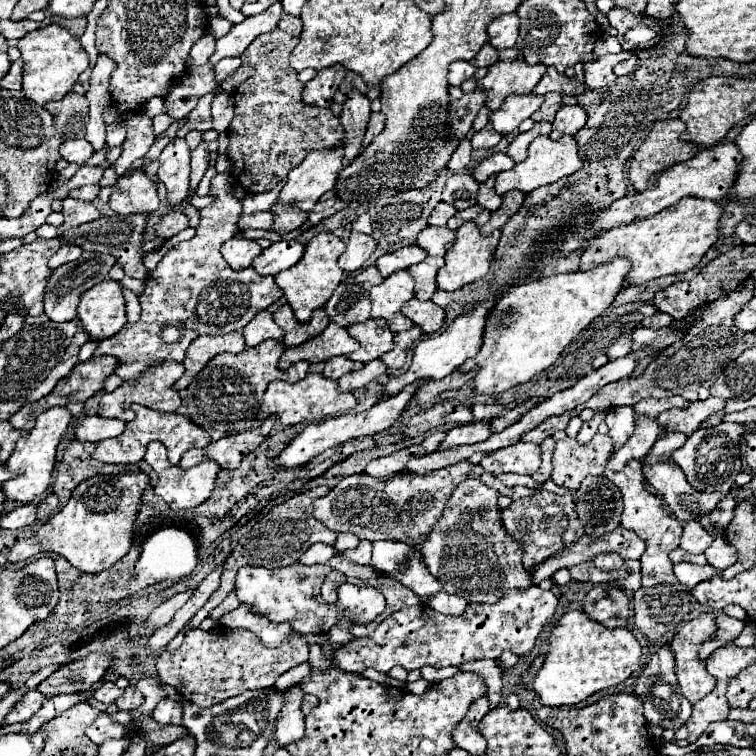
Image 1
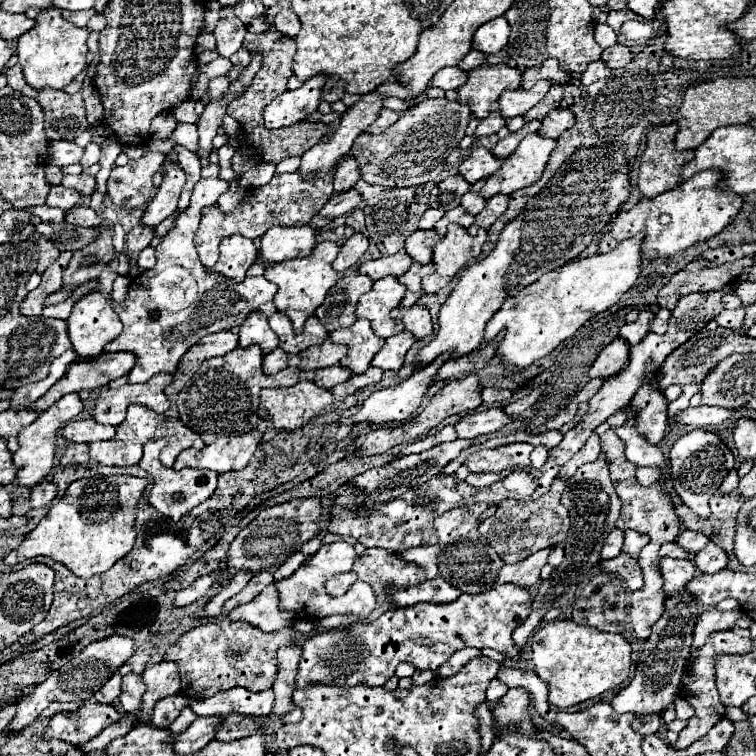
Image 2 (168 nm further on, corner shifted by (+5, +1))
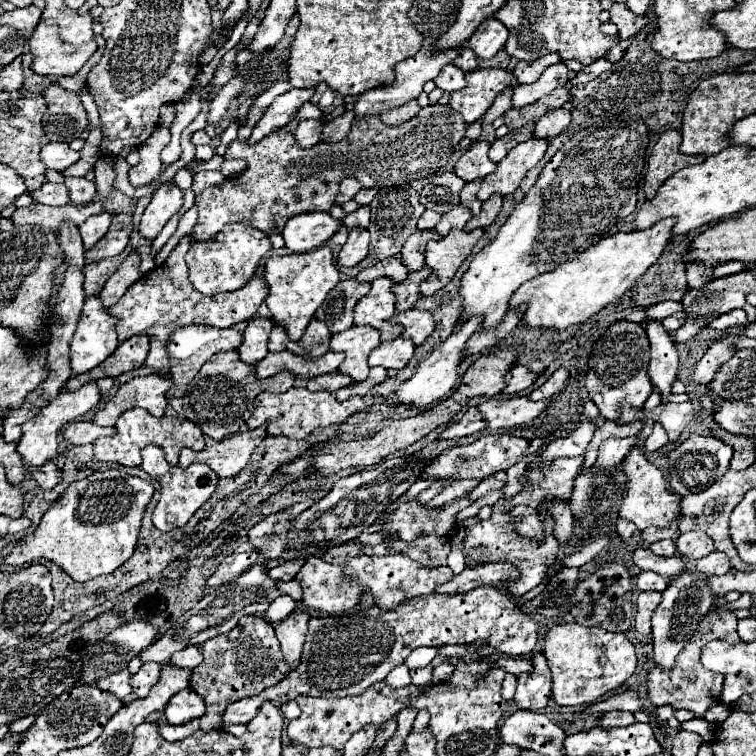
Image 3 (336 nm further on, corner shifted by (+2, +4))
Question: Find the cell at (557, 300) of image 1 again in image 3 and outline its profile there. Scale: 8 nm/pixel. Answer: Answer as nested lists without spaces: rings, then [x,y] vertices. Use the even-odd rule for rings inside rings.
[[[669,217],[669,219],[655,223],[649,229],[643,229],[643,231],[635,231],[635,229],[633,231],[621,231],[621,233],[615,233],[611,237],[601,239],[599,243],[585,249],[579,257],[575,257],[567,263],[561,263],[555,271],[537,275],[535,279],[523,283],[511,299],[511,307],[519,307],[521,303],[525,303],[527,311],[523,315],[523,321],[529,327],[539,327],[539,329],[545,327],[545,329],[553,329],[553,331],[563,331],[569,325],[577,325],[577,323],[587,321],[591,315],[601,311],[605,305],[609,305],[611,301],[621,297],[659,259],[659,255],[663,253],[665,245],[669,243],[669,239],[673,235],[671,233],[673,225],[675,225],[675,221],[673,221],[673,217]]]

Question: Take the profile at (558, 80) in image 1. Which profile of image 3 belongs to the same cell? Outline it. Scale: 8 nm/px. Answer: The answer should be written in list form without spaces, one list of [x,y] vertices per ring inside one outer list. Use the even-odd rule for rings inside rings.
[[[549,53],[541,59],[535,61],[519,61],[517,69],[513,73],[517,73],[517,83],[535,83],[539,79],[539,75],[553,63],[561,61],[561,57],[557,53]]]

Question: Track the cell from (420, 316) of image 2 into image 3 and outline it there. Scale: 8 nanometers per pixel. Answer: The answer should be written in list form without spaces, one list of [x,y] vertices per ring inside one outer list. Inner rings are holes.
[[[411,309],[403,313],[395,313],[391,321],[403,325],[403,337],[411,339],[415,345],[421,345],[435,331],[435,321],[429,311]]]

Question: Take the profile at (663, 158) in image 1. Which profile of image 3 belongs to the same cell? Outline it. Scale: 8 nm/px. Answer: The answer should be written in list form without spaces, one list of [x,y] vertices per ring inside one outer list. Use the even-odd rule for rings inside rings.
[[[667,129],[655,147],[651,149],[651,155],[647,159],[646,173],[644,175],[643,188],[647,199],[653,199],[657,189],[679,169],[703,163],[705,155],[683,155],[679,151],[681,133],[677,129]]]

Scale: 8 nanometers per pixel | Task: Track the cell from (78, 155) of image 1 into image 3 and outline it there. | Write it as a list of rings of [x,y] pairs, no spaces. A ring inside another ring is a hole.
[[[47,143],[41,149],[41,161],[45,163],[47,169],[63,171],[79,159],[81,159],[81,155],[77,151],[73,151],[67,143]]]

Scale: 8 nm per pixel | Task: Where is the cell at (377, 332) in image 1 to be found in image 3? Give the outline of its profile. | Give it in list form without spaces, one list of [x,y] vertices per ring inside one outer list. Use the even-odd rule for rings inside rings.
[[[365,325],[365,327],[351,327],[347,331],[335,333],[331,337],[331,351],[343,351],[345,361],[339,365],[339,373],[353,377],[355,383],[365,381],[369,375],[367,357],[369,353],[379,345],[379,333],[377,329]]]

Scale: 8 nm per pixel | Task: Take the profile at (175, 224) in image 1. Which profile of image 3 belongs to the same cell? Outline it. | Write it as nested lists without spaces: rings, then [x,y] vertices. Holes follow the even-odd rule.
[[[131,251],[127,255],[127,259],[123,261],[121,269],[115,271],[115,275],[105,283],[105,287],[101,289],[99,293],[99,299],[101,303],[109,309],[111,305],[115,305],[121,295],[141,277],[141,271],[139,271],[139,255],[135,251]]]

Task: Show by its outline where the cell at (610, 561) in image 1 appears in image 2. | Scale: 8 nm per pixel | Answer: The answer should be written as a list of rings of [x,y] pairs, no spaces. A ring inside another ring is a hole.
[[[614,528],[614,530],[610,532],[610,536],[606,538],[606,544],[604,544],[602,552],[600,552],[600,558],[602,558],[602,560],[616,558],[616,556],[622,552],[622,542],[624,542],[624,532],[618,530],[618,528]]]

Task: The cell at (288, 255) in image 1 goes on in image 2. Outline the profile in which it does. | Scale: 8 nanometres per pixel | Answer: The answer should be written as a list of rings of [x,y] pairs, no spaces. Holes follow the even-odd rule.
[[[274,226],[262,236],[260,260],[280,264],[286,260],[308,256],[316,244],[316,228],[310,226]]]

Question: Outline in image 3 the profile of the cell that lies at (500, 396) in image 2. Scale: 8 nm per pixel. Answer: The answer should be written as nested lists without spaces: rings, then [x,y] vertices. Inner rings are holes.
[[[517,365],[507,373],[507,387],[503,389],[505,395],[519,395],[523,391],[527,391],[535,381],[537,381],[539,373],[533,373],[529,367]]]

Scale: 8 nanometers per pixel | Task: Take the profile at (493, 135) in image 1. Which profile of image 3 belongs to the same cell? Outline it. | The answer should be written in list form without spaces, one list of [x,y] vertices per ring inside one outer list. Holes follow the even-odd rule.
[[[513,87],[501,91],[501,93],[495,97],[493,105],[487,109],[487,113],[483,115],[483,123],[493,123],[499,115],[503,115],[505,111],[509,111],[509,109],[511,109],[511,95],[513,95]]]

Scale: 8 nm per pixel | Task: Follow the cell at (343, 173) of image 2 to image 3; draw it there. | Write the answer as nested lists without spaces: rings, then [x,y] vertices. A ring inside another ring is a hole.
[[[353,177],[343,179],[341,185],[339,185],[339,193],[335,197],[335,203],[337,205],[343,205],[345,201],[351,201],[359,189],[361,189],[361,183],[357,179],[353,179]]]

